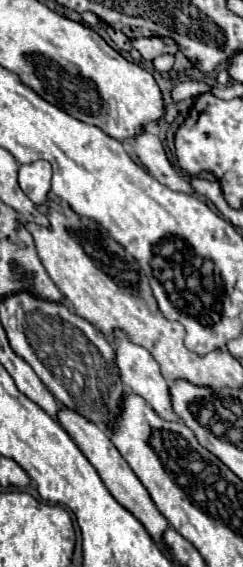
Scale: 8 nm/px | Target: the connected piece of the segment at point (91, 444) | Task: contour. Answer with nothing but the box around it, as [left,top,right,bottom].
[60,408,168,546]

